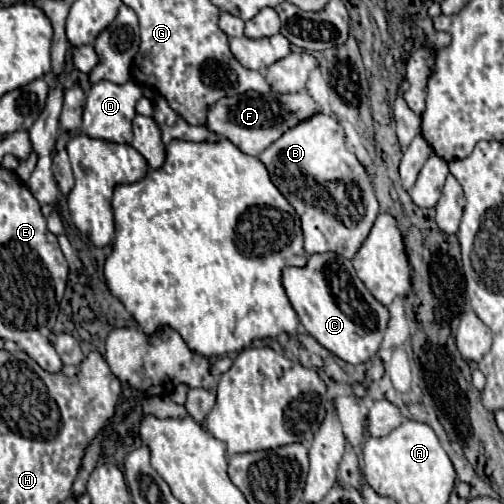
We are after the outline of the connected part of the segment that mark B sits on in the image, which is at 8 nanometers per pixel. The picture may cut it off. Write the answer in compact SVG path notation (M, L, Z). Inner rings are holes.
M315 113L309 119L299 121L295 127L285 131L275 143L271 143L259 157L271 181L281 189L281 193L291 201L301 217L301 227L305 233L305 251L315 253L337 253L341 257L353 259L363 241L367 239L377 215L379 201L373 191L373 183L353 151L345 145L345 131L337 117ZM331 183L343 183L347 187L347 217L337 217L327 213L323 207L331 199Z

